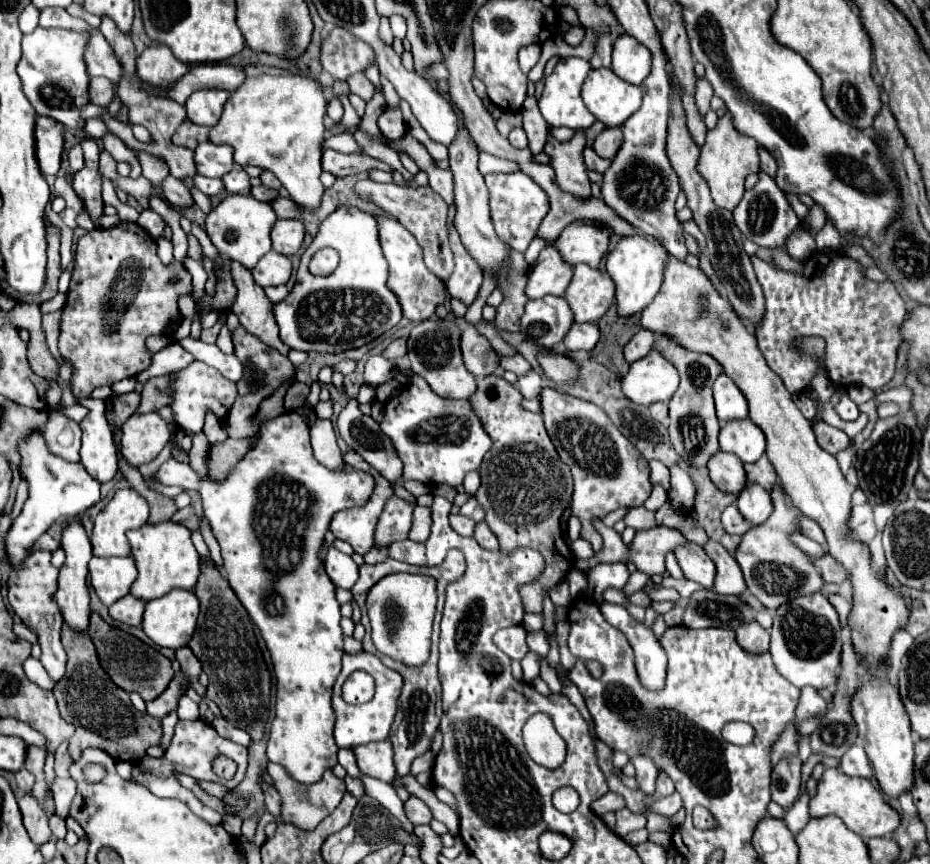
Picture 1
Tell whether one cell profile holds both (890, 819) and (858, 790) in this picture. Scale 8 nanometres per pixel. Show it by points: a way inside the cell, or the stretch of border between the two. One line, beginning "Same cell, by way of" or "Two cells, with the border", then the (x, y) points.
Same cell, by way of (874, 807)

